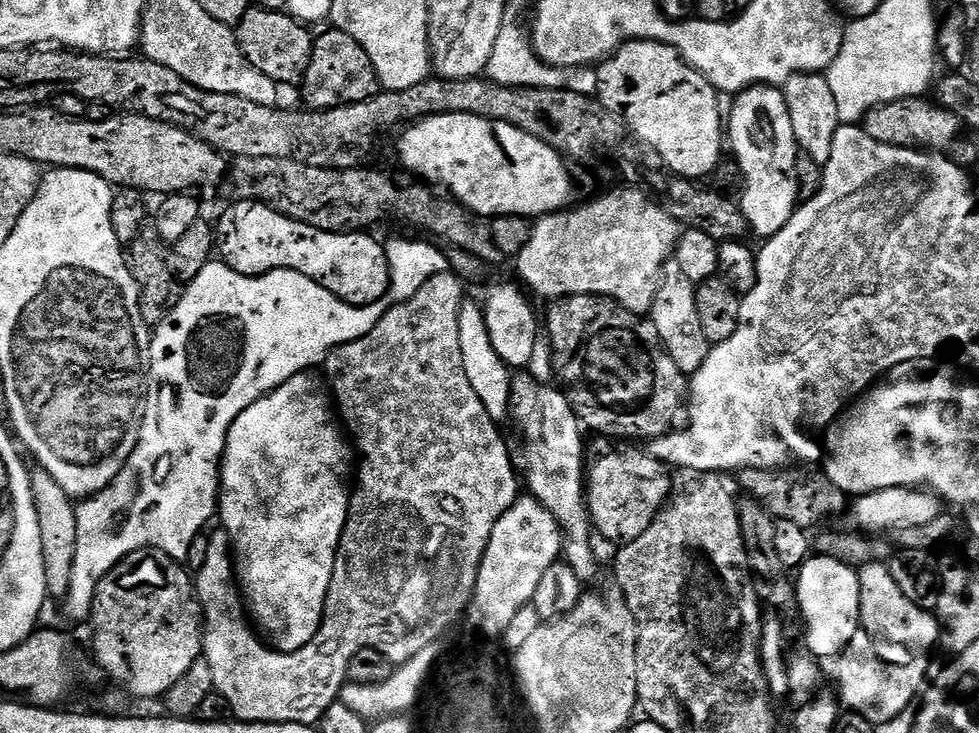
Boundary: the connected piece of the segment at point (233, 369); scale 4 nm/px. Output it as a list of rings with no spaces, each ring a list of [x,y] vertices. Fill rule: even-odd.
[[[223,262],[202,266],[202,274],[187,281],[179,302],[151,333],[148,399],[140,437],[130,458],[112,483],[79,501],[78,548],[74,554],[74,578],[70,578],[70,590],[62,601],[65,614],[72,620],[87,621],[102,578],[119,560],[138,550],[157,548],[175,560],[187,561],[196,535],[211,516],[213,519],[217,515],[224,447],[238,414],[292,376],[307,373],[315,364],[323,365],[328,353],[338,346],[370,334],[388,309],[384,300],[359,306],[347,304],[294,270],[283,268],[261,276],[243,276]]]

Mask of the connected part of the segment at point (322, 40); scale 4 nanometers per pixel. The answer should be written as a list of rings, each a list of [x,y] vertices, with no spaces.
[[[333,27],[332,32],[324,32],[315,37],[310,62],[304,71],[302,89],[304,100],[309,109],[337,108],[354,102],[366,102],[371,96],[381,91],[378,78],[374,74],[374,66],[370,58],[366,58],[366,50],[350,38],[342,29]]]

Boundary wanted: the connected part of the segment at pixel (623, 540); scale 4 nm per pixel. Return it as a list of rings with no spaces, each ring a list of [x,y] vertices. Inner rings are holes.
[[[624,446],[621,452],[608,452],[596,461],[589,463],[586,468],[586,499],[588,502],[588,515],[592,521],[595,535],[610,543],[620,546],[634,542],[654,520],[661,511],[668,495],[672,491],[673,473],[669,465],[654,458],[647,451],[639,452],[639,447]]]

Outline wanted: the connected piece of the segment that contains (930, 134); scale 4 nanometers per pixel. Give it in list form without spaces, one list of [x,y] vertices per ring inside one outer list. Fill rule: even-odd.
[[[928,98],[895,100],[889,104],[879,104],[877,108],[871,108],[864,115],[862,127],[866,134],[870,134],[870,138],[874,138],[874,142],[942,153],[952,150],[948,148],[955,146],[956,139],[962,131],[960,119],[950,114],[950,110],[940,107]]]

